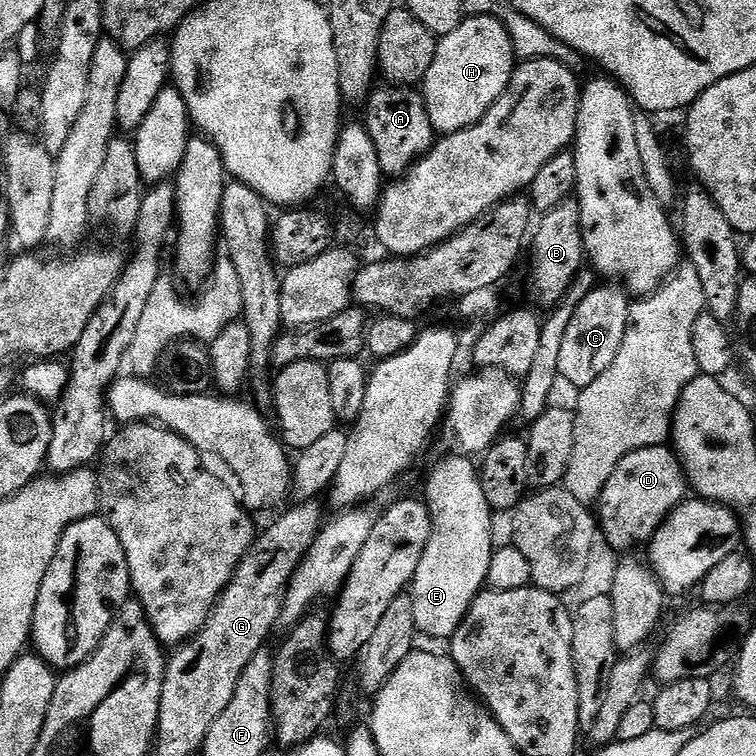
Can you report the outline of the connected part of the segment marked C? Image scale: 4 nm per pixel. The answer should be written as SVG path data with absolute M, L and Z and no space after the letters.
M612 282L601 283L593 292L586 294L586 298L582 298L582 302L575 309L574 318L570 320L570 326L566 328L566 335L562 338L562 351L558 357L561 381L569 380L574 386L573 389L579 390L590 386L604 373L606 366L610 366L610 362L614 362L614 358L622 346L622 338L626 334L628 325L629 307L629 293Z

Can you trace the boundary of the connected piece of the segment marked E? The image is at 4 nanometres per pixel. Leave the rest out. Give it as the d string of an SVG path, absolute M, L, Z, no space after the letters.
M452 454L444 459L430 474L426 484L425 503L431 510L432 534L422 559L418 562L415 578L410 585L414 602L414 620L417 631L424 637L451 639L473 604L474 598L487 583L490 558L496 542L492 538L494 513L482 491L479 471L475 461L462 454Z

